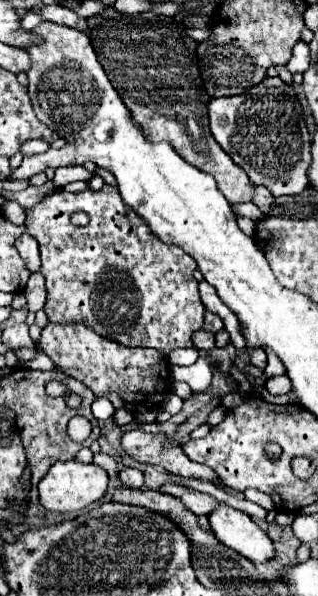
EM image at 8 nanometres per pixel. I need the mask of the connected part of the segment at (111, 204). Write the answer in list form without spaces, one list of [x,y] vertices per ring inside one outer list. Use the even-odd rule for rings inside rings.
[[[105,184],[101,190],[83,190],[77,194],[55,190],[45,196],[35,208],[27,210],[27,232],[37,238],[41,250],[41,274],[45,276],[47,304],[45,312],[49,322],[69,324],[85,322],[101,336],[115,340],[123,346],[155,348],[169,354],[175,348],[191,348],[191,336],[203,326],[205,306],[199,296],[199,282],[193,278],[197,262],[179,246],[159,242],[119,198],[115,186]],[[83,210],[89,216],[87,226],[71,224],[71,216]]]

